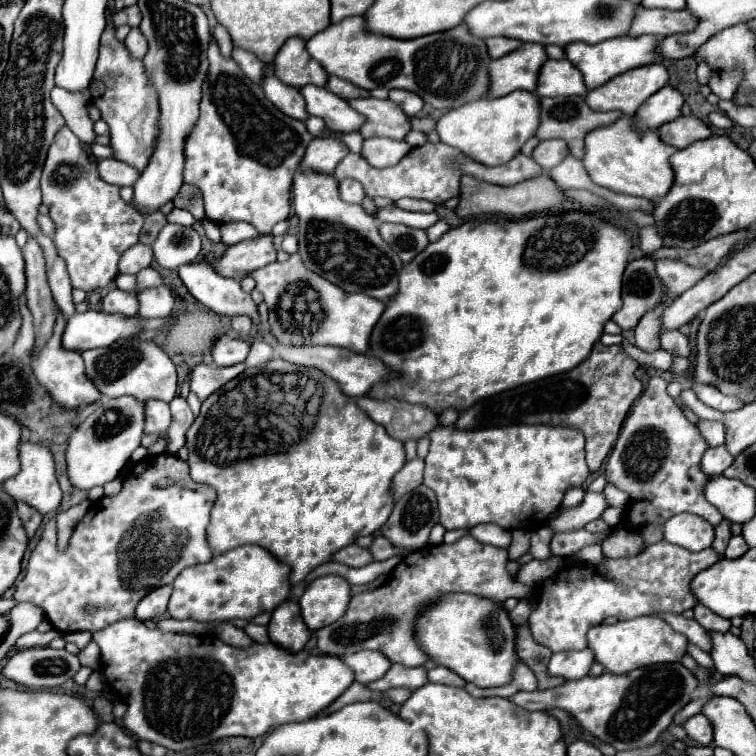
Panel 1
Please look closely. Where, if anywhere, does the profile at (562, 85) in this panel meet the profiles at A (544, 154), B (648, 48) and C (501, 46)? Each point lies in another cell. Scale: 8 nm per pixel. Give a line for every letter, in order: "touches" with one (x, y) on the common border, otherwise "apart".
A: apart
B: touches (579, 71)
C: apart

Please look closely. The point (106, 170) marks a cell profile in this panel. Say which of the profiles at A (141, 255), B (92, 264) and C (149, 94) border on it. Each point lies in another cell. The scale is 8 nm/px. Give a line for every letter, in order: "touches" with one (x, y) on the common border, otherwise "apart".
A: apart
B: touches (103, 179)
C: touches (127, 163)

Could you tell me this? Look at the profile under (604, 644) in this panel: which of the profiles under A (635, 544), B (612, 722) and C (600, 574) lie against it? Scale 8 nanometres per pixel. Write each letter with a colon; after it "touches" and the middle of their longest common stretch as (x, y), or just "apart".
A: apart
B: touches (641, 666)
C: touches (639, 616)

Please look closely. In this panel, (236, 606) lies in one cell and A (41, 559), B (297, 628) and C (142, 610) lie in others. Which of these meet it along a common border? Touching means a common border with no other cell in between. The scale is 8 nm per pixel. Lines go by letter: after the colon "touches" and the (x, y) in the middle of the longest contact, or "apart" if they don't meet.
A: touches (193, 565)
B: touches (278, 604)
C: touches (168, 600)

